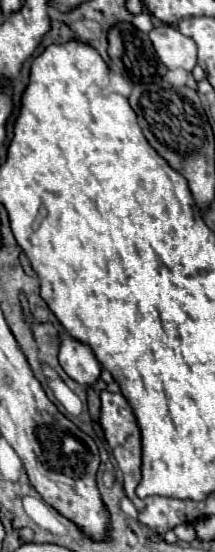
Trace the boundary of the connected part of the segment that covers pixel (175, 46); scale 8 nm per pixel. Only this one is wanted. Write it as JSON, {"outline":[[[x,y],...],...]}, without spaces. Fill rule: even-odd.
{"outline":[[[158,24],[150,32],[150,40],[158,58],[170,68],[192,70],[196,66],[196,42],[184,36],[176,26]]]}

